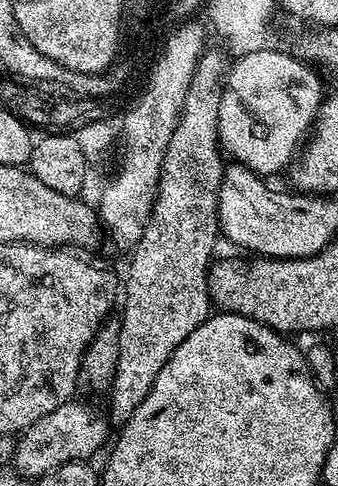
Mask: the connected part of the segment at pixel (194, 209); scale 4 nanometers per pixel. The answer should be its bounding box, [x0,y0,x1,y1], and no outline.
[106,51,230,426]

